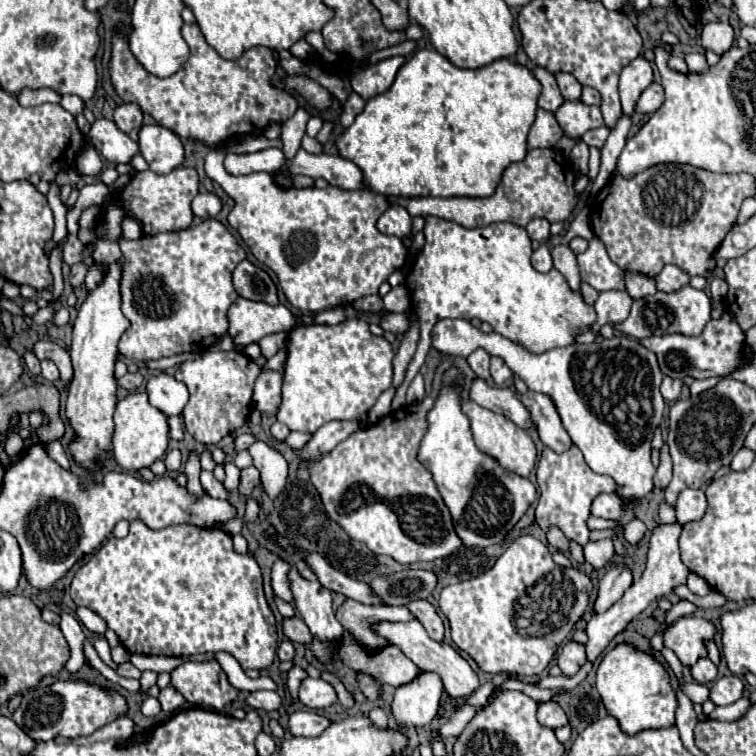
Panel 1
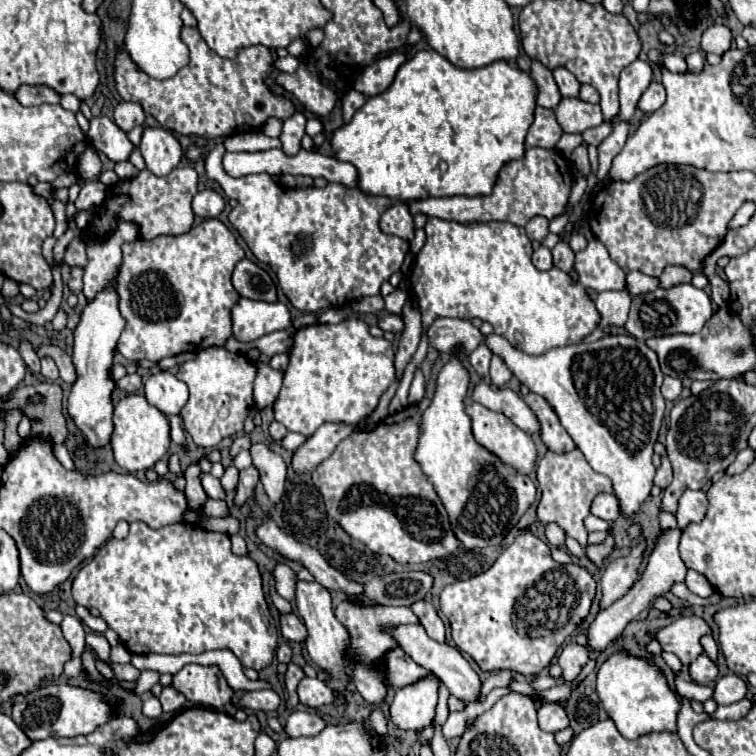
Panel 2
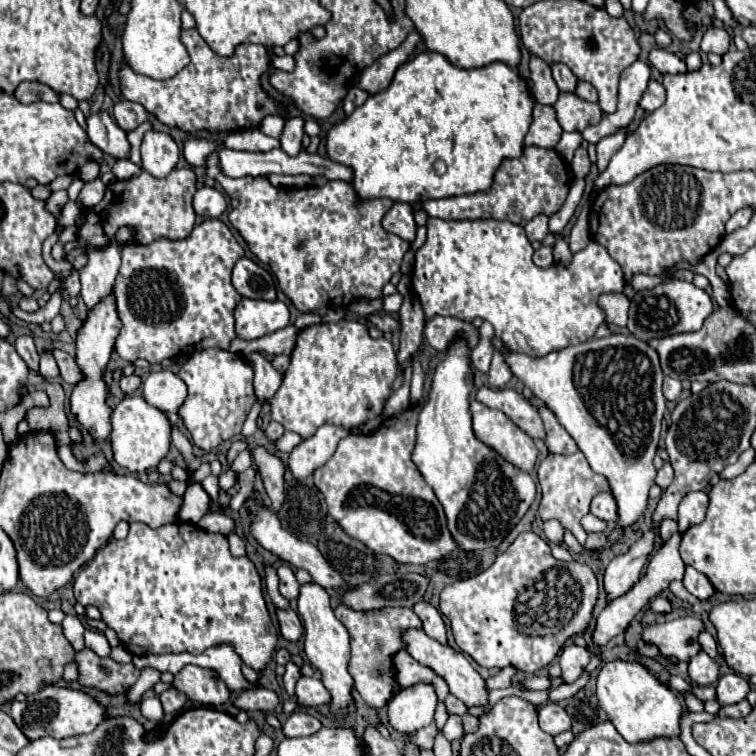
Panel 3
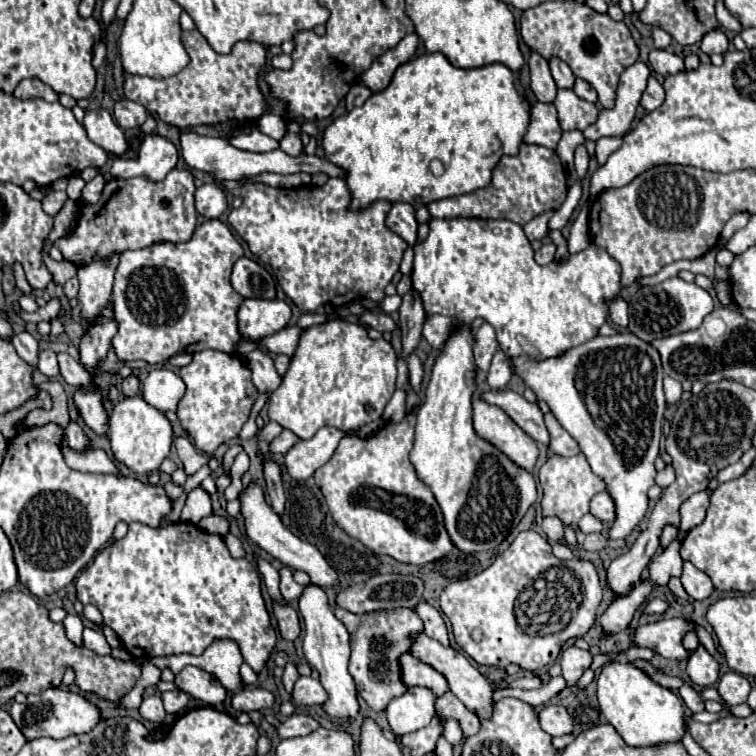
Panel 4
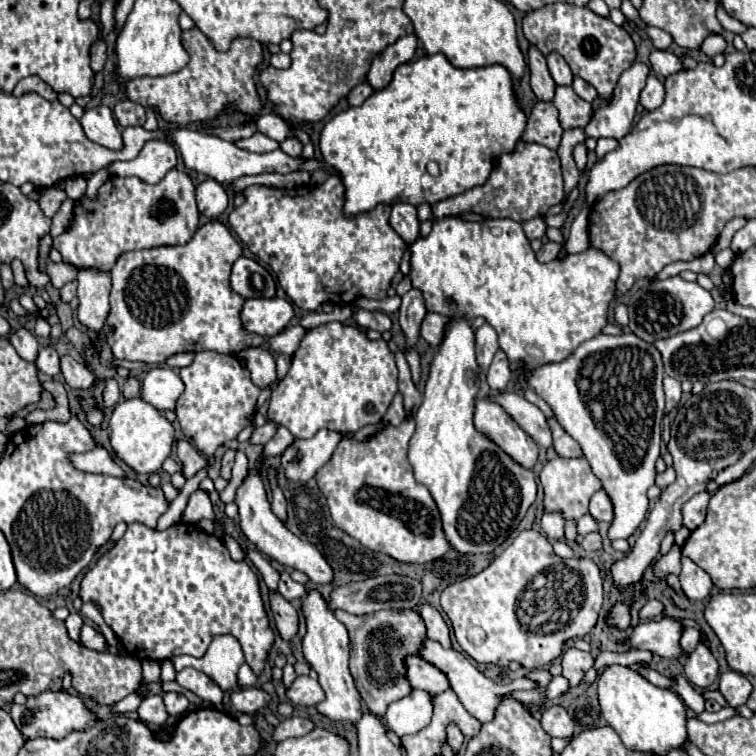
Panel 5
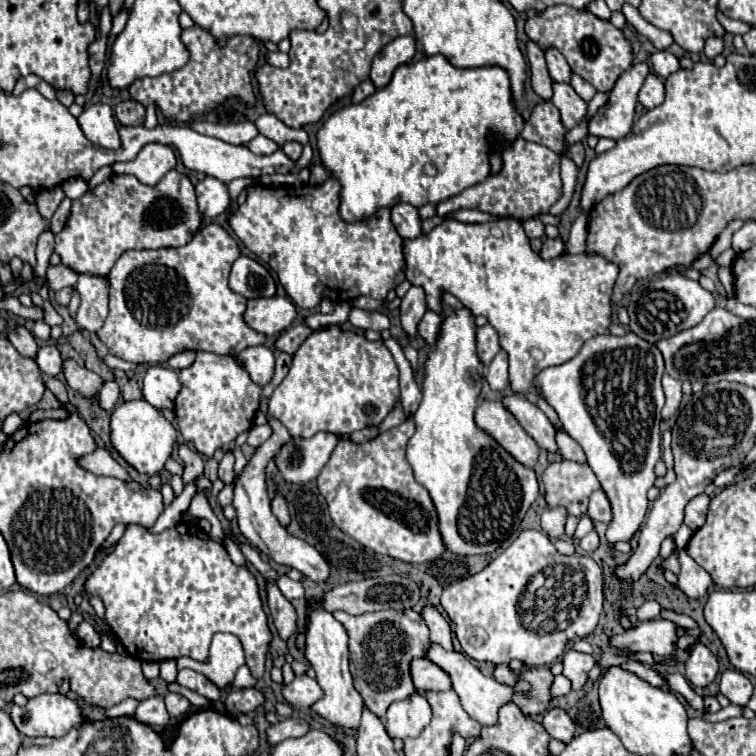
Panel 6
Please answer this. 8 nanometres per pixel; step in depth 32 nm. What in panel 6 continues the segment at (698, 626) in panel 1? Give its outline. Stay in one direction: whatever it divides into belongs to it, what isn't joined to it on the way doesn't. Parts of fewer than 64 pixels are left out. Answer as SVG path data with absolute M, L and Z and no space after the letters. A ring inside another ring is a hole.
M656 618L648 622L640 622L638 626L626 630L620 636L612 638L612 646L622 648L626 652L652 652L662 658L676 656L678 642L678 626L670 620Z

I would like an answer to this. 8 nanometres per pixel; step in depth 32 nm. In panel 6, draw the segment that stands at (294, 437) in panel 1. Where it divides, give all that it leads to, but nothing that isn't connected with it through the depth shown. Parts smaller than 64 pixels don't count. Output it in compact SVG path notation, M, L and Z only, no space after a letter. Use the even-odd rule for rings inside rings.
M272 418L272 430L274 434L256 450L254 458L246 464L244 474L240 476L240 480L234 484L234 500L232 506L236 508L236 518L238 518L238 528L240 532L248 538L248 542L258 548L262 554L270 556L274 562L278 564L286 564L290 568L300 570L304 576L308 576L314 582L326 582L330 576L330 568L326 564L326 560L316 552L316 548L312 548L310 544L304 544L304 540L290 536L290 532L276 520L276 516L270 512L270 500L268 500L268 488L266 488L266 462L270 460L270 456L274 456L276 452L280 452L280 448L284 444L288 444L288 440L292 440L290 432Z

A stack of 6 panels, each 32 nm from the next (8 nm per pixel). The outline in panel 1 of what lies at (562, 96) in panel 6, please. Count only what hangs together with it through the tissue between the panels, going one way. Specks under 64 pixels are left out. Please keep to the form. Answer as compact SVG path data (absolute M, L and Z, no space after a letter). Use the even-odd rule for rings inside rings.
M564 102L556 112L556 120L568 138L582 138L584 132L602 126L600 106L580 102Z

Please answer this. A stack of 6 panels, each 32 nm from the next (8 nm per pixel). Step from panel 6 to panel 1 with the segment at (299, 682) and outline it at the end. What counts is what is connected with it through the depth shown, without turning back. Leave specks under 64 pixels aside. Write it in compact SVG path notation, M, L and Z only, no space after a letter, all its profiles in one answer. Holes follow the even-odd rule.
M306 678L300 686L300 702L308 708L328 708L338 702L336 690L322 678Z

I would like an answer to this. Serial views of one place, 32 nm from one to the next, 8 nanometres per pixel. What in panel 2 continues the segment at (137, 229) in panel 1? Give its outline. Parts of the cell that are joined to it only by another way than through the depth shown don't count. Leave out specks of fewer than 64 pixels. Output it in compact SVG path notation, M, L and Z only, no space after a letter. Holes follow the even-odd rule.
M120 224L116 234L108 236L104 244L96 244L96 240L86 242L88 264L84 268L84 294L90 300L98 290L102 290L116 274L122 264L122 242L136 240L140 234L136 232L136 224Z

